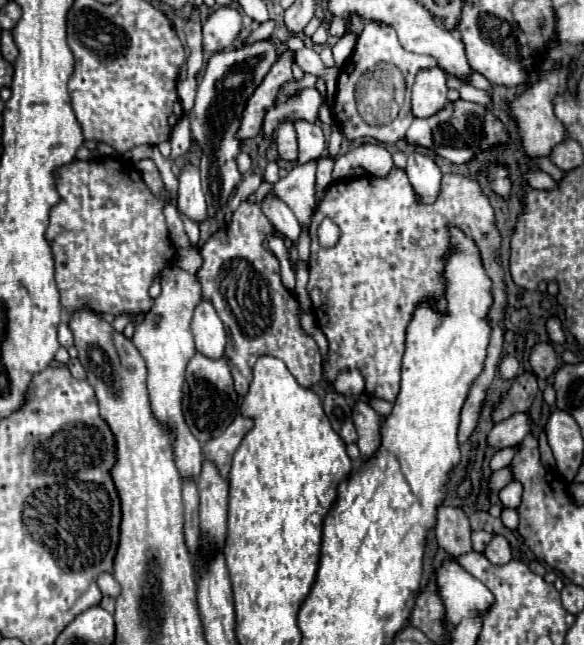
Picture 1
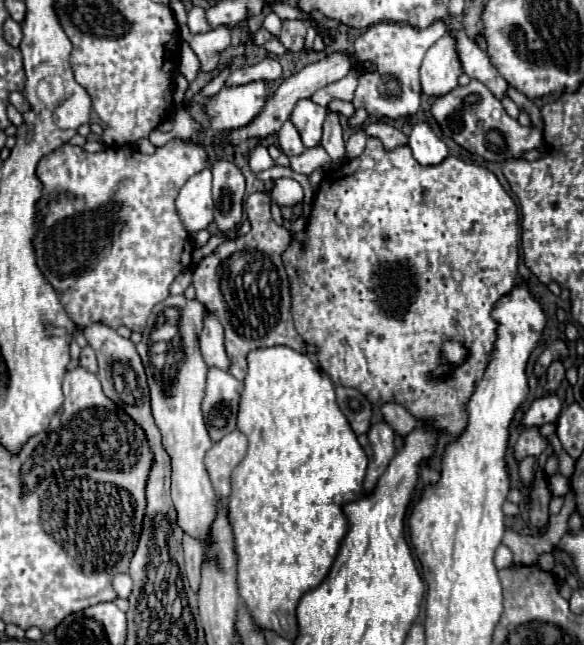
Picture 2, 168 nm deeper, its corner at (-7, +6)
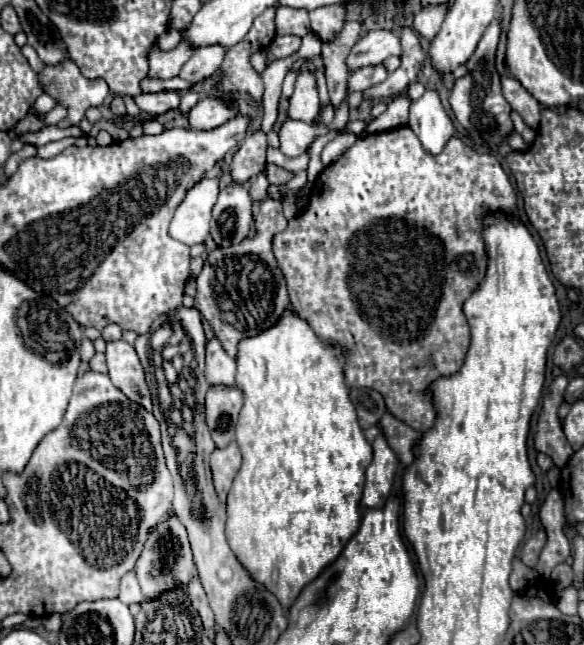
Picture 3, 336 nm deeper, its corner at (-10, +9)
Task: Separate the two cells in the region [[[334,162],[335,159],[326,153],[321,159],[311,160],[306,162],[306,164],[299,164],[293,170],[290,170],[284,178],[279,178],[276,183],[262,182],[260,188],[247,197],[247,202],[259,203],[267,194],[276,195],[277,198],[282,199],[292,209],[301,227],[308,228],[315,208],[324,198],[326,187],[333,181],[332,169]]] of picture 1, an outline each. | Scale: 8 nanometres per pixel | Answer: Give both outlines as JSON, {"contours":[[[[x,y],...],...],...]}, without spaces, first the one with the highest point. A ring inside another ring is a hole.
{"contours":[[[[326,153],[318,161],[316,174],[316,204],[318,205],[324,198],[324,191],[332,183],[332,169],[335,159]]],[[[319,159],[311,160],[306,164],[299,164],[288,172],[284,178],[276,183],[262,182],[256,192],[247,197],[247,202],[259,203],[267,194],[276,195],[277,198],[288,204],[294,212],[301,227],[309,227],[315,212],[316,204],[316,174]]]]}

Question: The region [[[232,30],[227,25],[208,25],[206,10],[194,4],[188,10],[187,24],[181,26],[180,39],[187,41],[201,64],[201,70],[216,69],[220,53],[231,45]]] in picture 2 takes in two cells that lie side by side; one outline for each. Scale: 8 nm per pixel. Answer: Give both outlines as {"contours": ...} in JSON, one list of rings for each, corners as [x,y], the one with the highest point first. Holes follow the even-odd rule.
{"contours":[[[[196,4],[188,10],[186,25],[192,34],[209,32],[212,27],[208,25],[206,10]]],[[[187,25],[181,26],[180,39],[187,41],[201,64],[201,70],[216,69],[220,53],[231,45],[232,30],[227,25],[211,27],[209,32],[192,34]]]]}

